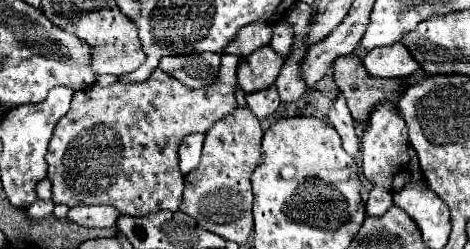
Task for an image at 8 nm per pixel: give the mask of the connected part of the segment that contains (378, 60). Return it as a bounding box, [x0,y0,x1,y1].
[364,42,420,78]

